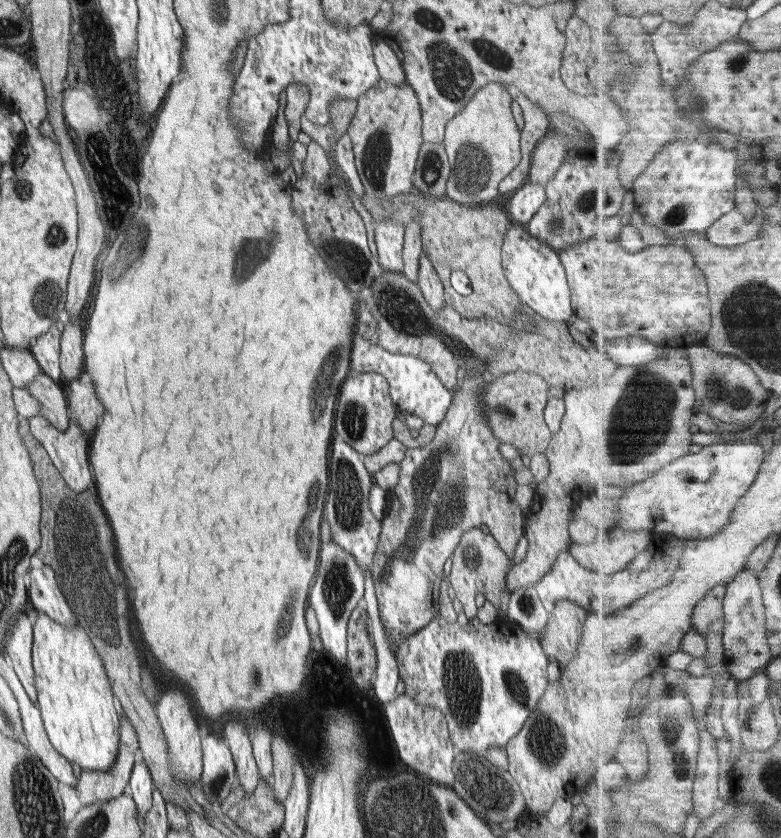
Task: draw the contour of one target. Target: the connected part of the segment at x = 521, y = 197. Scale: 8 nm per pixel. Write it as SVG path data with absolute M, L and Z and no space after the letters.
M527 180L510 195L509 218L516 223L526 225L546 200L545 185Z

